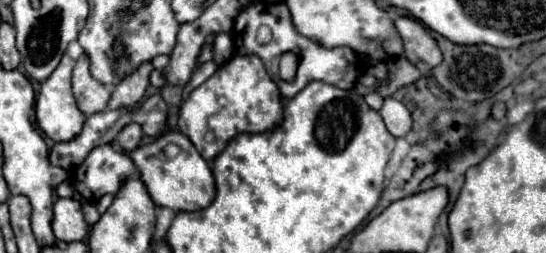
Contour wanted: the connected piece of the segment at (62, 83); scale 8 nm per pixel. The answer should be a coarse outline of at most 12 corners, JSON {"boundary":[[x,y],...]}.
{"boundary":[[64,55],[36,99],[38,127],[74,139],[84,113],[72,97],[74,59]]}

